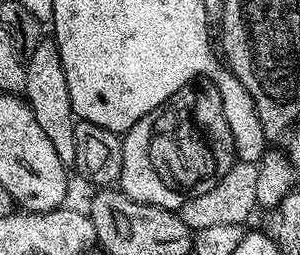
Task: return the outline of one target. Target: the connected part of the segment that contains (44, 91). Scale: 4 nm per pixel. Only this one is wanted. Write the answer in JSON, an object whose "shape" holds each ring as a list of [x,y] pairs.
{"shape":[[[43,40],[41,45],[36,46],[25,58],[26,63],[26,88],[24,100],[30,104],[32,115],[36,115],[36,123],[40,123],[44,135],[52,143],[56,155],[67,167],[73,166],[76,159],[76,131],[74,130],[74,108],[68,91],[68,79],[64,71],[62,57],[58,53],[58,46],[53,40]]]}

